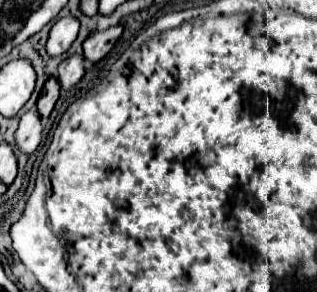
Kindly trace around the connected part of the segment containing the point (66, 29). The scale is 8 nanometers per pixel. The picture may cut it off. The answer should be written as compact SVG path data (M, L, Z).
M63 17L59 19L51 33L49 33L49 41L47 41L47 55L49 57L57 57L57 55L63 55L71 45L73 41L77 39L77 33L79 33L79 21L73 19L73 17Z

